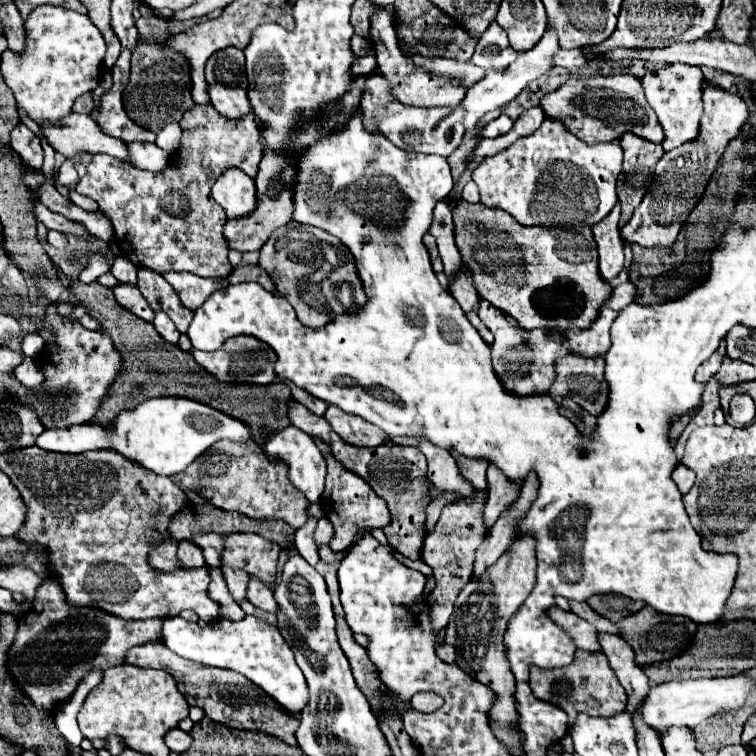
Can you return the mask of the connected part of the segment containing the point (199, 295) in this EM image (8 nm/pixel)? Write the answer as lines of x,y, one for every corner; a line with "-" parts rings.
164,272
162,274
178,292
182,304
196,310
212,292
228,286
228,278
200,278
190,272

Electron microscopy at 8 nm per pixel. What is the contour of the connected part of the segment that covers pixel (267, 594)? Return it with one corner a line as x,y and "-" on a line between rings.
252,578
248,582
248,588
246,588
246,600
252,602
256,608
262,608
262,610
268,610
268,612
274,612
278,610
278,606
274,608
274,594
268,586
264,586
260,580

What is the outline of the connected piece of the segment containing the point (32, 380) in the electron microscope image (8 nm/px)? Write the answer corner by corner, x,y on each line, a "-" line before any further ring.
26,358
22,362
22,366
18,366
18,370
14,370
14,374
26,386
38,386
38,382
42,382
42,374
40,374
38,366
34,366
34,358

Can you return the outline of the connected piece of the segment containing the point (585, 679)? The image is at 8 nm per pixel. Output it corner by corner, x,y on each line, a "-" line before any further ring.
576,650
574,662
570,666
558,668
558,670
538,670
538,668
532,668
530,670
530,686
532,686
532,692
534,692
536,698
546,700
546,702
556,704
562,710
566,710
570,724
572,724
572,720
576,718
578,712
586,712
588,716
614,716
614,714
626,710
626,692
624,692
622,684
618,682
616,674
612,672
612,668
608,666
608,658
602,652

